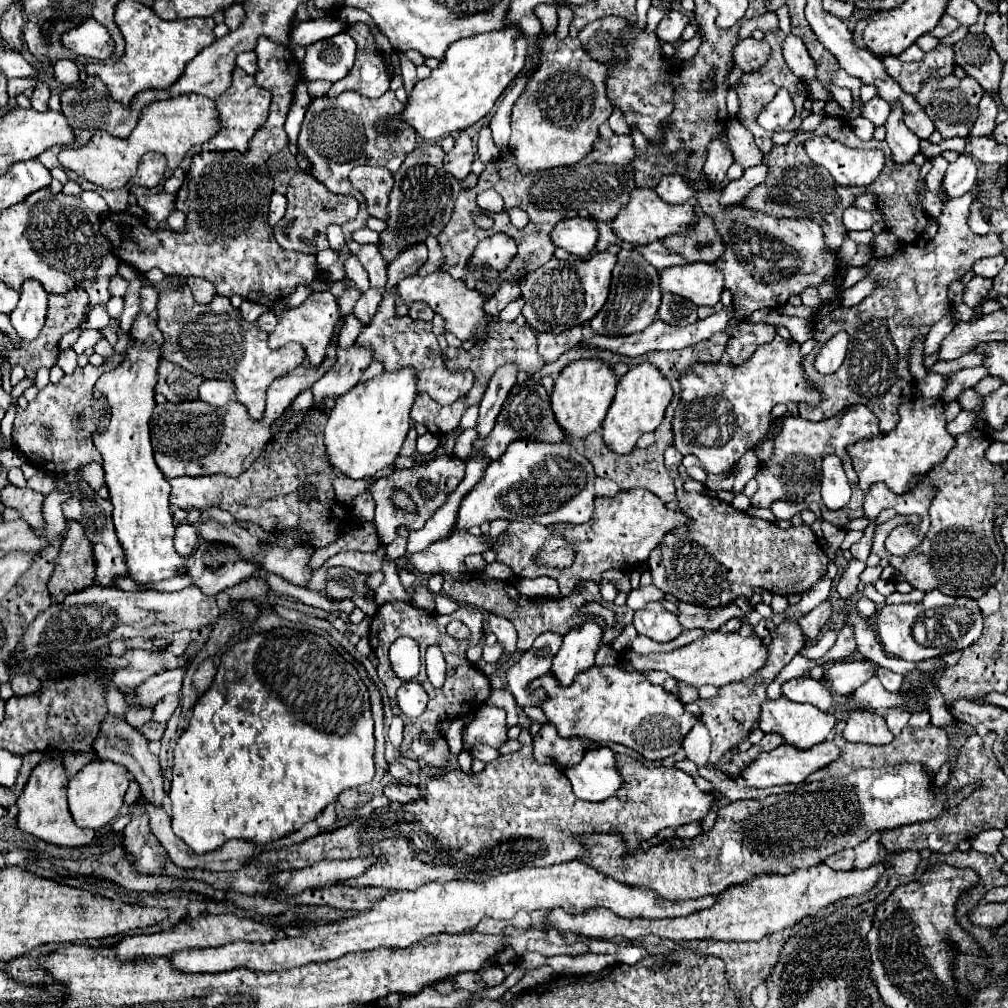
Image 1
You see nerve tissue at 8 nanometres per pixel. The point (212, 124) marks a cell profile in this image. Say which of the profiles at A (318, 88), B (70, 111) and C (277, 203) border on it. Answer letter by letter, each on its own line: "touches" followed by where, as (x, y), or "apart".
A: apart
B: touches (110, 133)
C: apart

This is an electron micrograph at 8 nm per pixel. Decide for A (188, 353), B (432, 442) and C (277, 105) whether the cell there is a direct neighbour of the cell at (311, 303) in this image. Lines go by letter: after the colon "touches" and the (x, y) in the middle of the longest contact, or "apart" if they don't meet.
A: touches (285, 343)
B: apart
C: touches (275, 302)

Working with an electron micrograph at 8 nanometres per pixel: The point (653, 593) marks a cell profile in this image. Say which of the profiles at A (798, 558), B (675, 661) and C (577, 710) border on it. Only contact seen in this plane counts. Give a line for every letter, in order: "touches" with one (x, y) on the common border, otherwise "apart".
A: touches (658, 588)
B: apart
C: apart

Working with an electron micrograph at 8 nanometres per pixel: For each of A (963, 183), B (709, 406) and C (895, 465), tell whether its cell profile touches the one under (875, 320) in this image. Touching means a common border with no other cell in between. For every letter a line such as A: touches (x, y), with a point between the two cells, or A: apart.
A: touches (961, 195)
B: touches (811, 385)
C: touches (899, 415)

